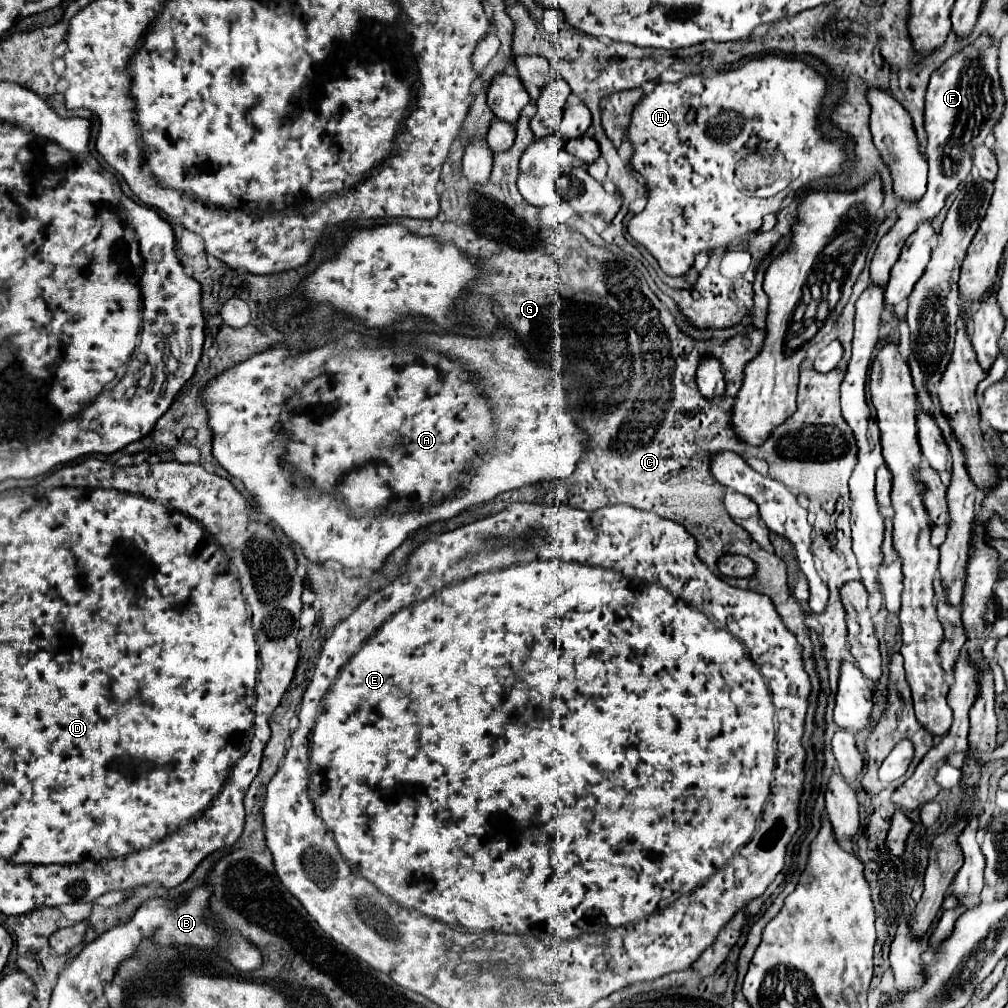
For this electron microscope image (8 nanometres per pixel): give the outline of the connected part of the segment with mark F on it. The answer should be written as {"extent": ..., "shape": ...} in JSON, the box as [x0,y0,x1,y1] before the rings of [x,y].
{"extent":[869,31,1005,289],"shape":[[[983,31],[977,41],[963,47],[959,53],[949,57],[939,69],[933,71],[929,89],[927,89],[927,99],[925,99],[925,131],[929,139],[927,143],[927,163],[929,163],[927,193],[917,203],[901,205],[897,223],[879,241],[873,261],[869,265],[873,285],[885,289],[889,281],[889,271],[899,259],[899,253],[907,237],[919,227],[923,219],[933,219],[943,209],[947,197],[969,175],[973,167],[973,149],[977,145],[983,145],[987,137],[987,129],[979,127],[979,121],[995,121],[995,125],[999,123],[999,117],[1003,115],[1005,97],[1001,89],[1001,77],[997,71],[997,63],[999,63],[999,45],[993,43],[993,35],[989,31]]]}

